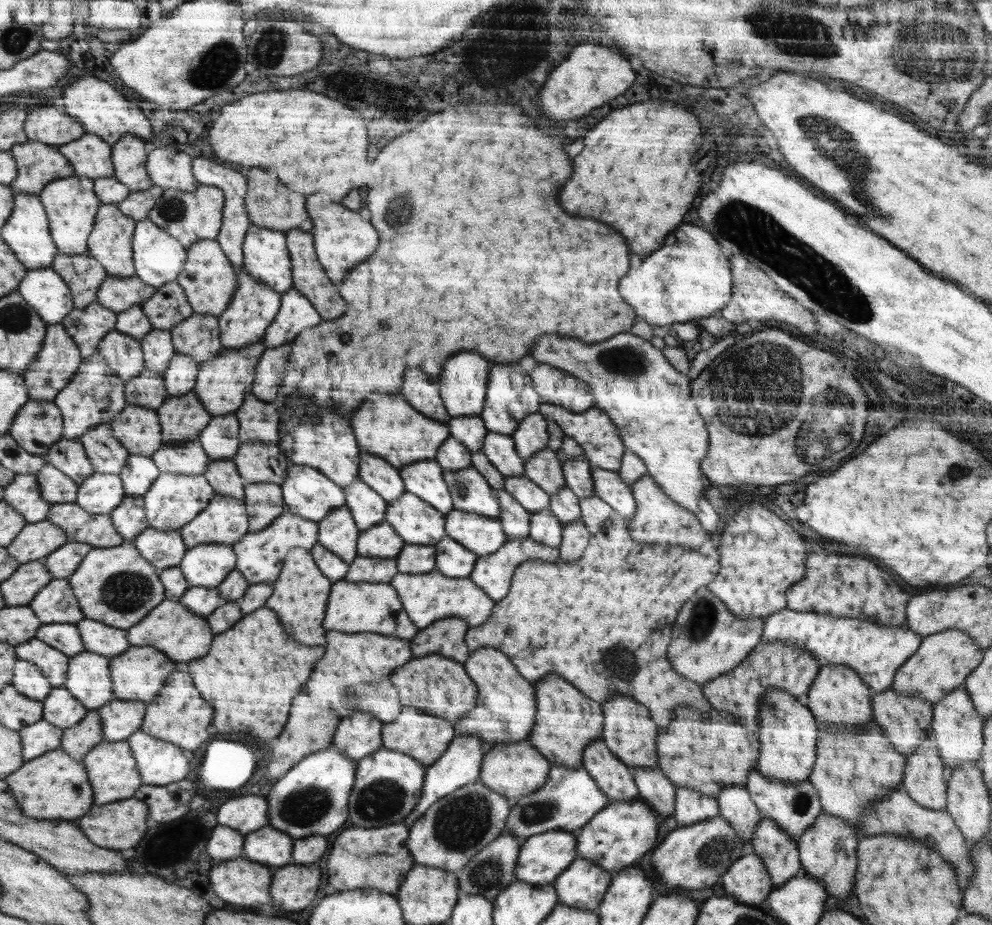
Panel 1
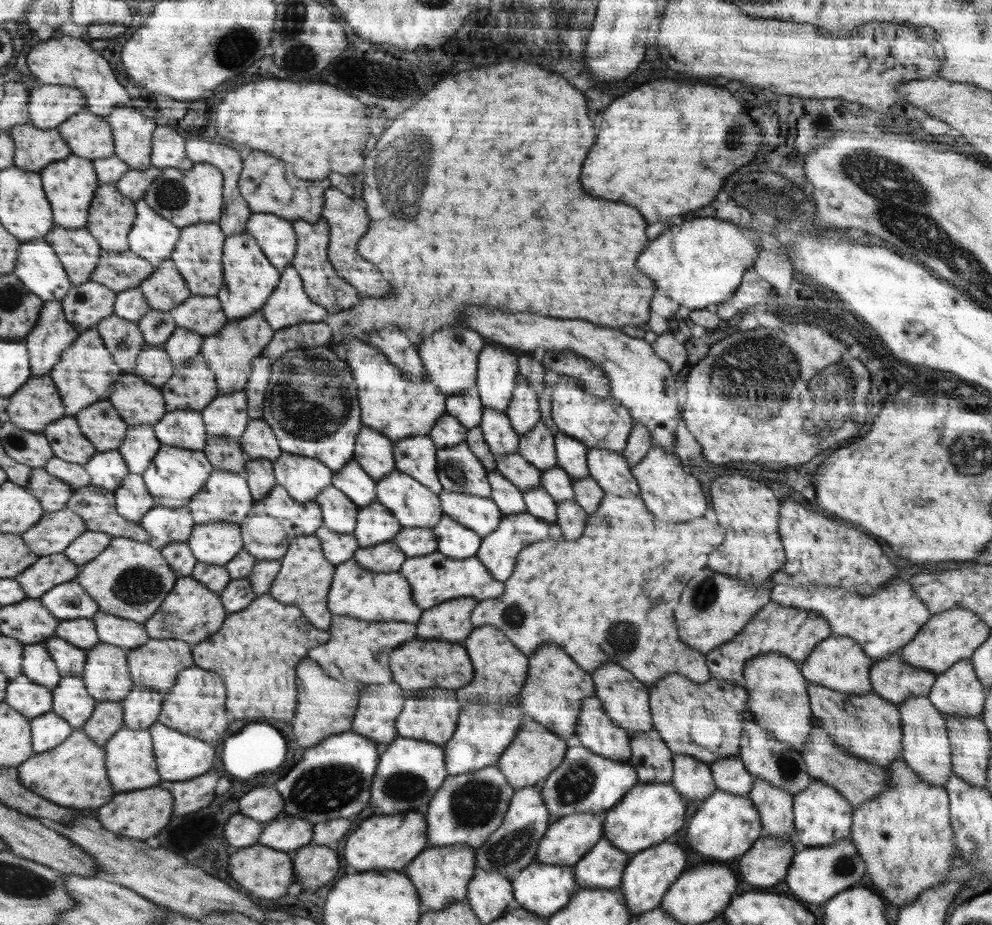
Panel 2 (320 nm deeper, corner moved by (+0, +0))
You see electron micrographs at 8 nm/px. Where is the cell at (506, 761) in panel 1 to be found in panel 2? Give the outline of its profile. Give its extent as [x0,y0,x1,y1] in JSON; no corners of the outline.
[496,719,567,789]

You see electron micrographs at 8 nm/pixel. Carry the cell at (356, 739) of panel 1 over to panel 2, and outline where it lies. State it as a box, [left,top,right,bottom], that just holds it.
[352,682,404,746]

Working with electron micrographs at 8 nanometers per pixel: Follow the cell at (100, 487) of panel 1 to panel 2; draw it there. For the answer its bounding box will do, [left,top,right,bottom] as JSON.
[83,449,129,491]

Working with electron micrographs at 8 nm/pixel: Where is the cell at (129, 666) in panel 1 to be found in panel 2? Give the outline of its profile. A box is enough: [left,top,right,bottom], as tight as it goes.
[128,639,194,694]

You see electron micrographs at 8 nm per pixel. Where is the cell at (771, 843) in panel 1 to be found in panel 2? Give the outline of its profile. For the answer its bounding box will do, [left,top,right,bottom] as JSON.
[749,779,795,841]

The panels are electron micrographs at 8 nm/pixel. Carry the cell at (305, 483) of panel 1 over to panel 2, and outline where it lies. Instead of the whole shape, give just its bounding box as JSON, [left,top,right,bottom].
[273,452,334,502]

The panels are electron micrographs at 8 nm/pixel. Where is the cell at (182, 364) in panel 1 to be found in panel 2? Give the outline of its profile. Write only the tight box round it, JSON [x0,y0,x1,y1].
[162,327,203,368]

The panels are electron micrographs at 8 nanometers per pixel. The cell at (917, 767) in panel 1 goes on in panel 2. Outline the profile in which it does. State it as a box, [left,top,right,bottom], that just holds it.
[899,696,953,786]

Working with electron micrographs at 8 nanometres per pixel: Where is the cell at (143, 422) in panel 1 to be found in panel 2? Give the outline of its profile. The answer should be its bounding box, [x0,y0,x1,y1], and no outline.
[109,369,167,426]

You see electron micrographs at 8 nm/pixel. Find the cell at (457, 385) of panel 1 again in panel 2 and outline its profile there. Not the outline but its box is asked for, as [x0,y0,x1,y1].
[418,326,484,396]

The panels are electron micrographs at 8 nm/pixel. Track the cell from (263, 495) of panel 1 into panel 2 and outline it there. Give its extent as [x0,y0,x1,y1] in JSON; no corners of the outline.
[245,458,277,502]

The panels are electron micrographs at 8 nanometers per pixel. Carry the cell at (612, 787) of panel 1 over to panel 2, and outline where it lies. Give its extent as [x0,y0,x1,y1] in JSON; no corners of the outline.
[576,695,631,762]

